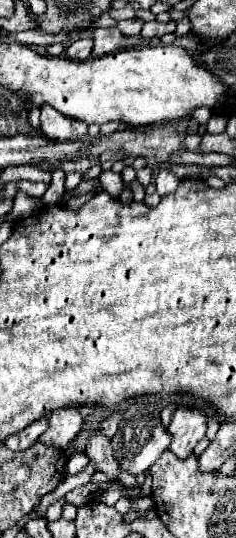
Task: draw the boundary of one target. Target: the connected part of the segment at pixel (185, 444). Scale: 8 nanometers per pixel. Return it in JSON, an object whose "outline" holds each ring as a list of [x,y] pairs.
{"outline":[[[179,407],[171,419],[171,425],[167,427],[167,433],[173,437],[169,451],[179,459],[187,459],[193,455],[195,445],[205,437],[205,429],[207,423],[201,409]]]}

